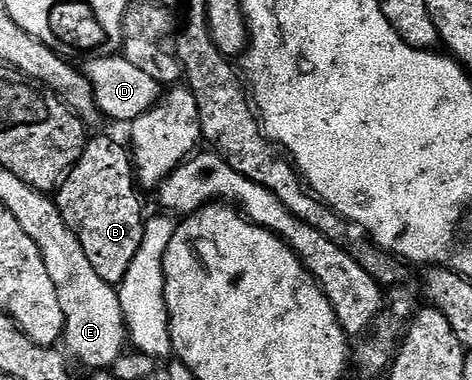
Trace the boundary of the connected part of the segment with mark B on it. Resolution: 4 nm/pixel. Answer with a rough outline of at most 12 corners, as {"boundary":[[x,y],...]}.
{"boundary":[[93,137],[56,192],[88,262],[128,274],[144,233],[131,153]]}

